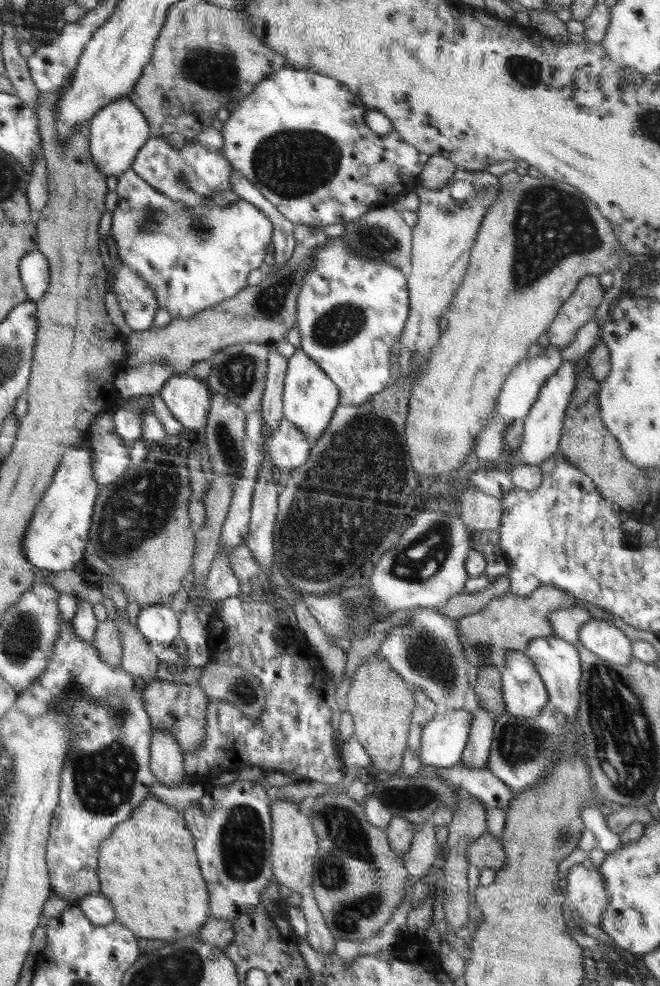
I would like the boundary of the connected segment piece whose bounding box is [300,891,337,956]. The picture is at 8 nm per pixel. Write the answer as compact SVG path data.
M311 891L302 894L300 908L304 912L304 918L308 925L306 940L316 952L322 952L324 956L330 956L334 952L337 938L326 926L323 914Z

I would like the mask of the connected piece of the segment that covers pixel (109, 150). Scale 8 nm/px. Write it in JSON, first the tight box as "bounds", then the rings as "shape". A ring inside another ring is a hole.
{"bounds":[88,96,151,178],"shape":[[[126,96],[114,99],[92,117],[88,147],[91,148],[92,160],[96,162],[96,167],[108,173],[108,176],[113,175],[118,178],[118,175],[131,168],[136,155],[142,150],[144,144],[147,144],[150,137],[151,127],[147,117],[140,111],[137,104],[132,103],[132,100]]]}

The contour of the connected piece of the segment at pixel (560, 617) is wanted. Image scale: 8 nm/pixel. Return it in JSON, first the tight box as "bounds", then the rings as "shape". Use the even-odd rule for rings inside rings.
{"bounds":[548,605,593,644],"shape":[[[572,605],[572,607],[560,607],[548,615],[548,622],[552,626],[552,632],[555,637],[560,637],[570,644],[576,644],[579,641],[578,630],[586,622],[590,622],[593,616],[586,607]]]}

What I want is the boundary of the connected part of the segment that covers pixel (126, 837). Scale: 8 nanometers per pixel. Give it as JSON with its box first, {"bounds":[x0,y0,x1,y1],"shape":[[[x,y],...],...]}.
{"bounds":[99,797,208,939],"shape":[[[149,797],[130,819],[115,827],[99,853],[102,894],[114,905],[115,920],[136,932],[137,937],[183,939],[195,935],[207,922],[208,887],[195,852],[195,838],[176,807]]]}

